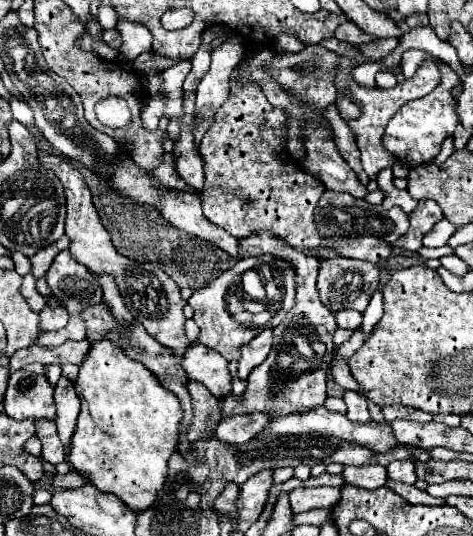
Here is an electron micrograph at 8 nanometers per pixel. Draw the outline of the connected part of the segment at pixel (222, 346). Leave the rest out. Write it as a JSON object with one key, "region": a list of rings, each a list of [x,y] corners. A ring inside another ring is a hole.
{"region":[[[249,257],[249,259],[243,259],[243,261],[237,261],[231,269],[227,269],[225,273],[221,273],[221,277],[217,277],[213,283],[209,283],[207,287],[203,289],[197,289],[193,291],[193,295],[189,297],[187,301],[195,313],[193,313],[193,319],[195,323],[199,325],[201,329],[201,335],[199,335],[199,343],[219,351],[227,361],[237,361],[239,359],[239,347],[245,345],[247,341],[251,341],[255,335],[259,335],[263,329],[273,329],[275,325],[281,323],[281,319],[285,317],[285,313],[291,309],[291,305],[295,305],[295,271],[291,269],[291,265],[283,263],[283,261],[277,261],[273,257]],[[261,265],[269,265],[271,269],[281,269],[281,291],[283,291],[283,309],[265,325],[265,327],[245,327],[241,325],[237,319],[235,319],[235,299],[239,297],[239,291],[241,289],[241,275],[249,269],[259,269]]]}

